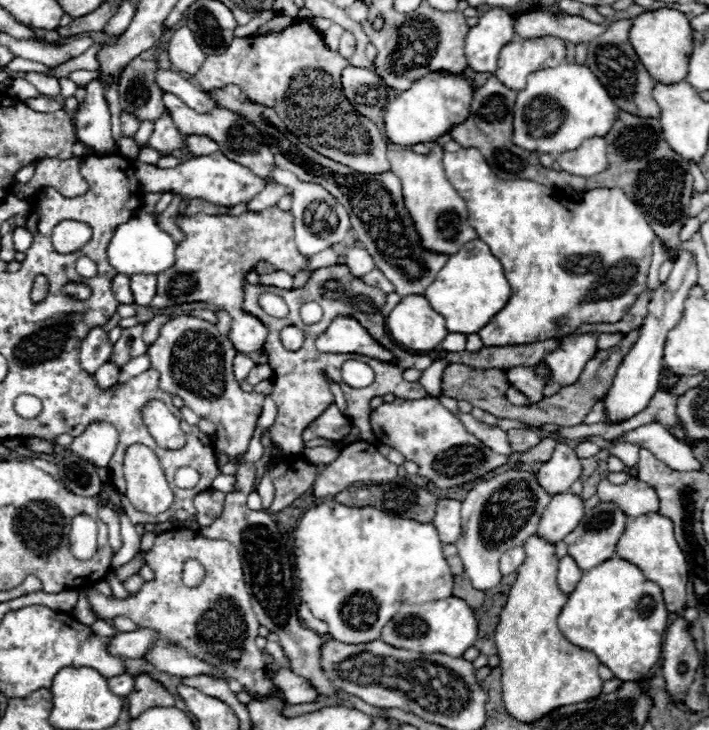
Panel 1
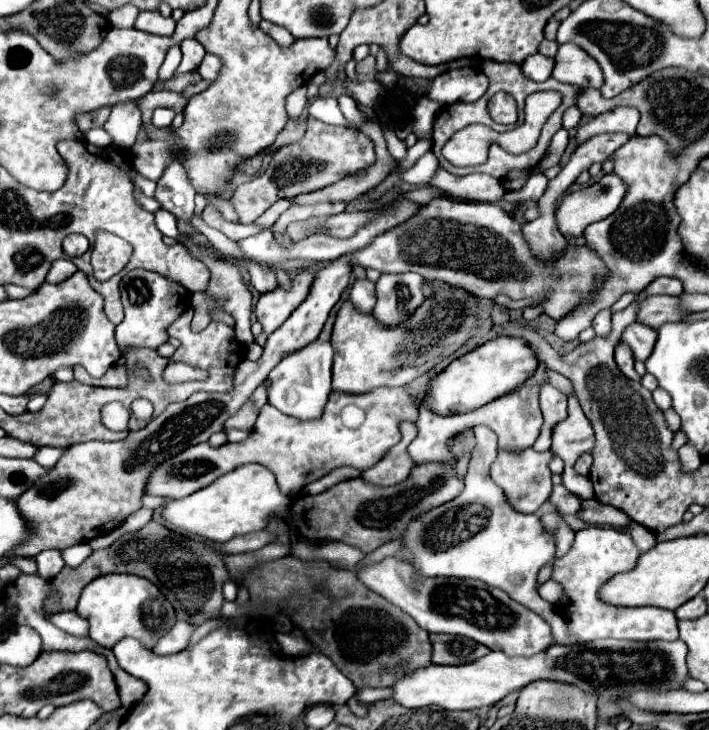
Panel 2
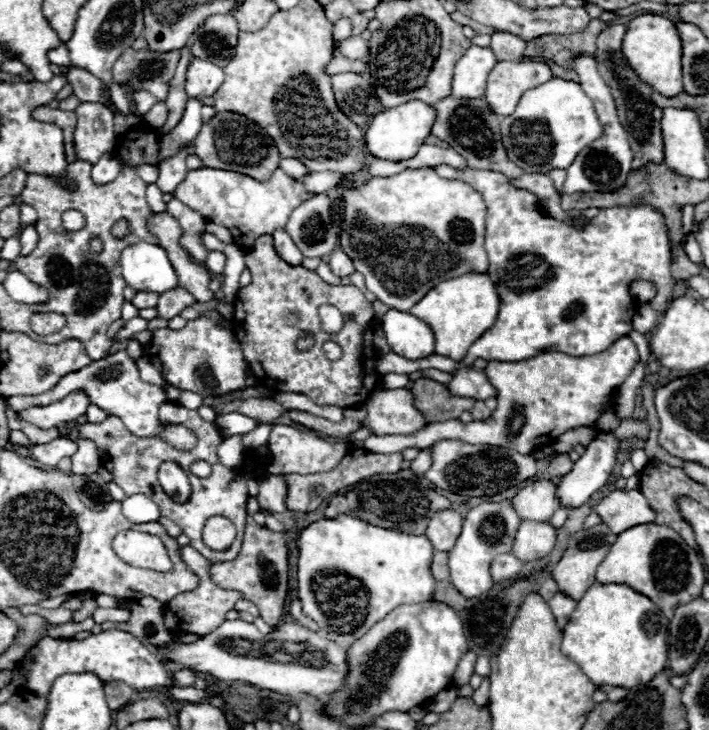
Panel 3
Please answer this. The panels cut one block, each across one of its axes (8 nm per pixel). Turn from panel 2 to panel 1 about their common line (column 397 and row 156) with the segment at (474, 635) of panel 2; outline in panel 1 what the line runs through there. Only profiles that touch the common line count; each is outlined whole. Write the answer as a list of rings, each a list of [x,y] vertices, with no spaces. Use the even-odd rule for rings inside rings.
[[[588,138],[586,142],[582,142],[582,146],[578,150],[560,154],[556,160],[564,172],[582,176],[582,178],[590,178],[608,168],[606,140],[604,138]]]

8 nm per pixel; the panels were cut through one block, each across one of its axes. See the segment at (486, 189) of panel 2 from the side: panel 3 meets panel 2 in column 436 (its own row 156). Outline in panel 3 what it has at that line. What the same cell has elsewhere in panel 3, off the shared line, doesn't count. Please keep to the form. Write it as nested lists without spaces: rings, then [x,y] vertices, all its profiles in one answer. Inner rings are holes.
[[[188,146],[180,148],[180,152],[176,152],[174,156],[170,156],[168,160],[162,162],[162,166],[158,168],[158,188],[162,192],[174,192],[176,186],[186,178],[188,168],[186,168],[186,156],[188,156]]]

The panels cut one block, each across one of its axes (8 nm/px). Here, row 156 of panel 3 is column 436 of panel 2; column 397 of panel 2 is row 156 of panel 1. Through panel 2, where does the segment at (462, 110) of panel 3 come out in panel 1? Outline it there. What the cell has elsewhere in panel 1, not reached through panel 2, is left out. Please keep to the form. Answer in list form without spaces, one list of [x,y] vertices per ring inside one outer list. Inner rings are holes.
[[[496,76],[488,78],[486,84],[474,94],[468,120],[450,130],[452,140],[456,140],[462,148],[470,148],[470,146],[478,148],[484,154],[484,158],[488,160],[494,174],[502,180],[524,178],[524,180],[536,180],[536,182],[550,186],[550,188],[570,186],[570,188],[582,190],[584,188],[582,178],[574,178],[572,174],[562,174],[562,172],[554,172],[550,168],[544,168],[538,162],[538,154],[530,154],[528,150],[514,146],[512,134],[514,134],[514,98],[516,98],[516,94],[518,94],[516,90],[510,90],[502,82],[498,82]]]

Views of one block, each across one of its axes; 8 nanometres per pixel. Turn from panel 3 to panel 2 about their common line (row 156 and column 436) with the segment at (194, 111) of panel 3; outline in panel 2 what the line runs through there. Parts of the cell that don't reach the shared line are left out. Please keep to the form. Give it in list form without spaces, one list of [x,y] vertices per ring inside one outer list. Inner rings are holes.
[[[426,152],[414,166],[410,169],[401,171],[399,165],[396,165],[393,173],[399,174],[400,178],[414,186],[426,186],[430,182],[430,178],[434,176],[434,172],[438,170],[438,160],[432,152]]]

